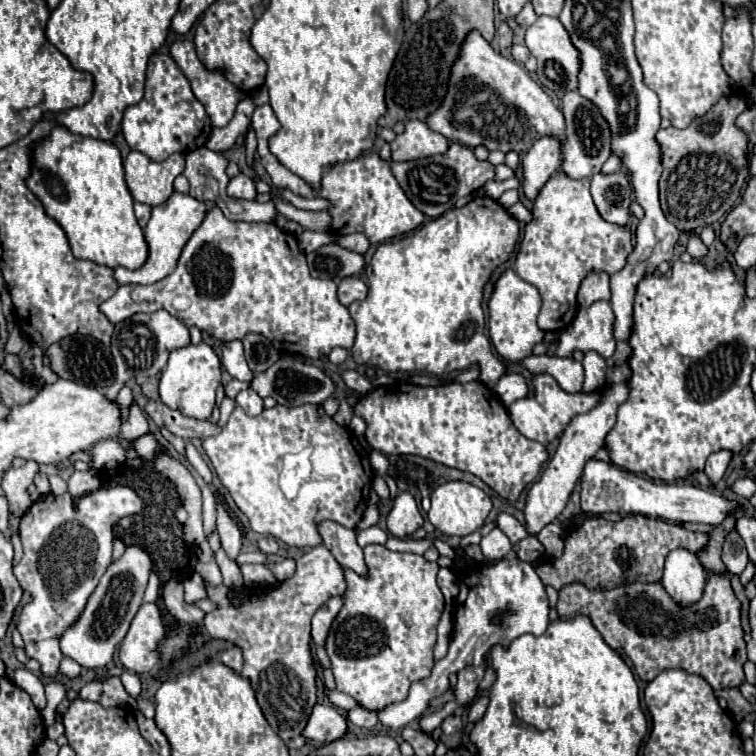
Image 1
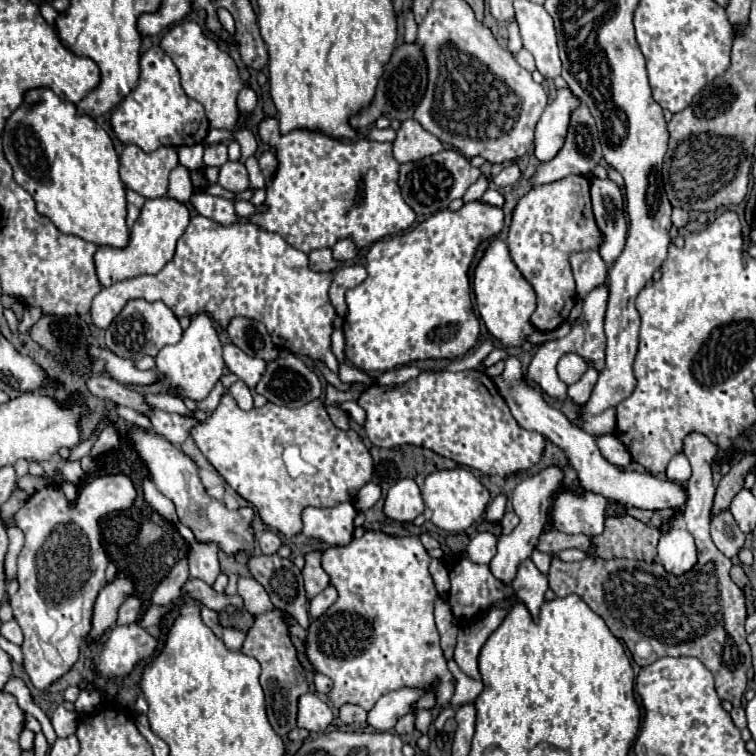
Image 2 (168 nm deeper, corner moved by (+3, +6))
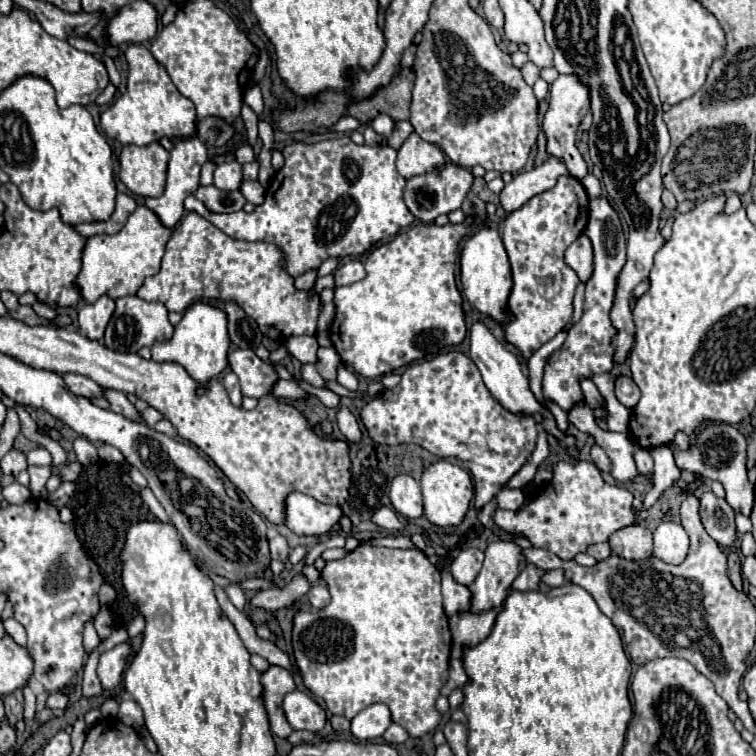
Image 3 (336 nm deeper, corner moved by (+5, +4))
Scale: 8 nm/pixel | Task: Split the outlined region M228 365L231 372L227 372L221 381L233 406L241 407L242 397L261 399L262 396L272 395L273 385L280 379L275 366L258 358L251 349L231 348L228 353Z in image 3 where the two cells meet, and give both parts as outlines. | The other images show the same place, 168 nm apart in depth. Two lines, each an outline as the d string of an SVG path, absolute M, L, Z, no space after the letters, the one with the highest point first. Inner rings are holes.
M231 348L228 365L239 379L242 397L272 395L273 385L280 379L275 366L258 358L251 349Z
M233 371L227 372L221 381L229 395L231 404L233 404L233 406L241 407L242 395L239 379L236 374Z

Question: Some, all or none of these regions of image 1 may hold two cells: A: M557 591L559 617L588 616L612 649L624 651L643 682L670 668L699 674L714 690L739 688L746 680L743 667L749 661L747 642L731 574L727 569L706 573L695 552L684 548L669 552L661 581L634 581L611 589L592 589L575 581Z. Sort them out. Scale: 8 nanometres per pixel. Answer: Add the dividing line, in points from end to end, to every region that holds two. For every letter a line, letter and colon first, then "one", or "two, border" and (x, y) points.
A: two, border (707, 573), (701, 595), (697, 600), (689, 604), (678, 603), (664, 589), (661, 581)

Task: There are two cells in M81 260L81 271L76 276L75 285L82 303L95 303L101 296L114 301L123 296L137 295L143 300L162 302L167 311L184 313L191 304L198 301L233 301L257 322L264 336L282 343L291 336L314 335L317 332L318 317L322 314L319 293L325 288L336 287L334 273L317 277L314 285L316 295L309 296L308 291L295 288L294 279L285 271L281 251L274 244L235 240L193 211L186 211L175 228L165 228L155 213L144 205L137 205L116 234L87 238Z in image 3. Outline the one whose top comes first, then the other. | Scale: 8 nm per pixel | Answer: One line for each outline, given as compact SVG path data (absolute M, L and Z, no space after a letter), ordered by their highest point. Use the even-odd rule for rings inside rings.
M137 205L123 228L116 234L87 238L81 256L81 271L75 279L82 303L95 303L101 296L107 296L114 301L123 296L136 295L145 279L158 274L171 235L172 229L165 228L154 212L147 206Z
M186 211L179 224L172 229L158 274L145 279L136 295L143 300L162 302L167 311L179 313L184 313L191 304L198 301L233 301L241 306L247 316L257 322L264 336L283 343L291 336L314 335L317 332L318 317L322 314L319 293L325 288L334 287L336 285L332 273L316 278L316 295L313 297L309 296L308 291L297 290L294 279L285 271L283 256L277 246L268 242L235 240L197 212Z

